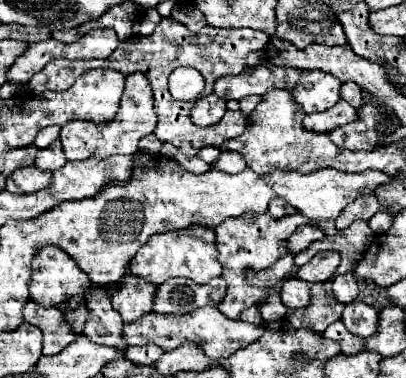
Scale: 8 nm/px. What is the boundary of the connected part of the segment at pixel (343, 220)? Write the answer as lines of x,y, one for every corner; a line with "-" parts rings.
369,193
369,195
361,195
357,197
353,203
349,203
341,213
339,217
335,219
335,225
337,229
345,229
349,227
353,221
357,219
363,219
363,221
369,221
377,211
381,209
381,203
379,199
375,197
375,193

